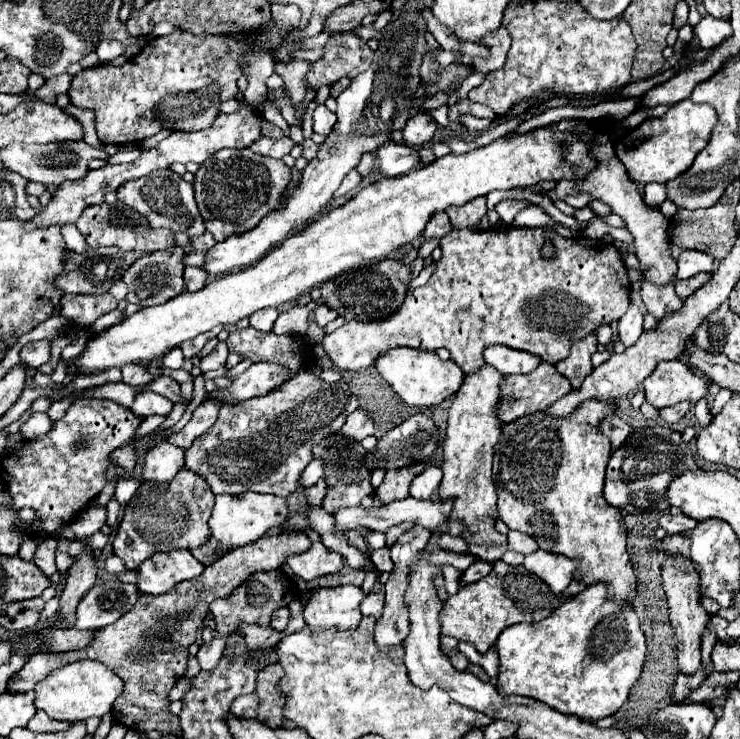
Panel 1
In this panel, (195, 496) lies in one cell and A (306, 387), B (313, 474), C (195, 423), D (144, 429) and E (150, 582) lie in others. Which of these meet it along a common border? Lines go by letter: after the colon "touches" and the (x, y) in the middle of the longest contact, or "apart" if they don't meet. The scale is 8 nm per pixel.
A: touches (203, 478)
B: apart
C: apart
D: apart
E: touches (161, 552)

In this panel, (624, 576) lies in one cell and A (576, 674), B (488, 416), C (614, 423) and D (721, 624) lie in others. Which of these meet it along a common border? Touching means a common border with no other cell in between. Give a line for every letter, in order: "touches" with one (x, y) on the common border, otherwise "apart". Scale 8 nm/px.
A: touches (609, 592)
B: touches (491, 472)
C: touches (605, 434)
D: apart

